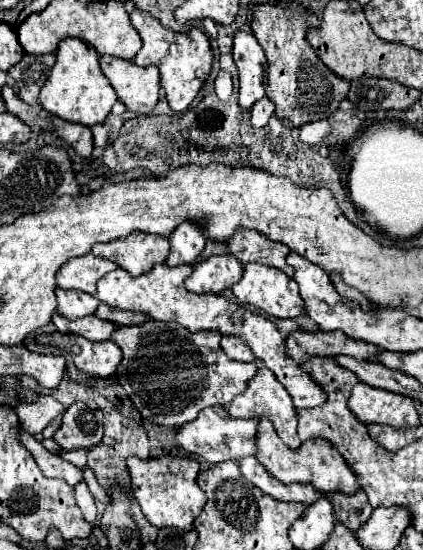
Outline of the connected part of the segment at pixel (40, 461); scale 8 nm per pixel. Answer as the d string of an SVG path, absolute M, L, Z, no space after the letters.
M19 427L19 441L21 441L21 445L33 455L35 463L39 465L39 469L41 469L41 473L43 473L45 477L63 479L63 481L67 481L67 483L73 485L73 487L83 481L83 469L79 469L79 467L75 467L73 463L61 459L59 455L47 451L41 443L37 443L37 441L33 439L33 435L25 433L21 427Z

